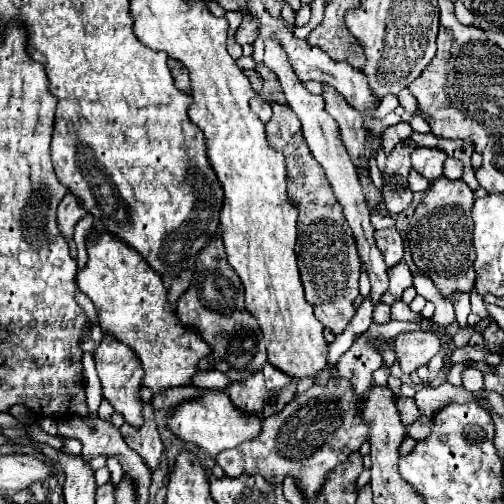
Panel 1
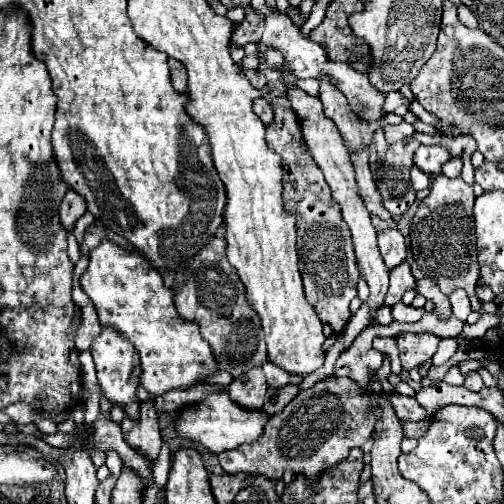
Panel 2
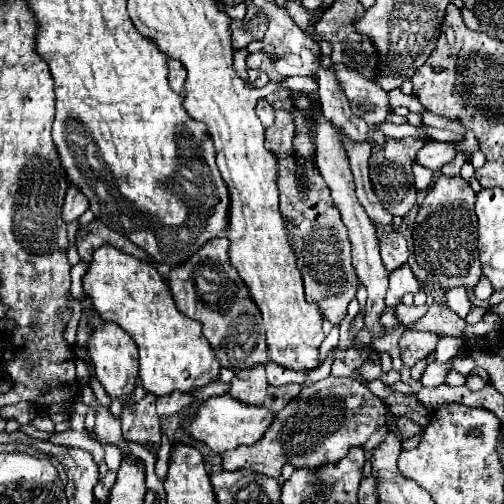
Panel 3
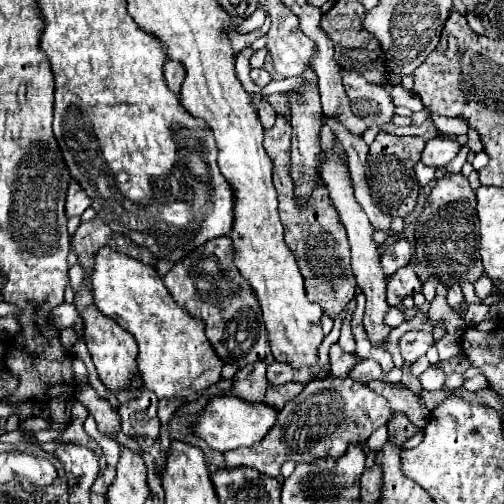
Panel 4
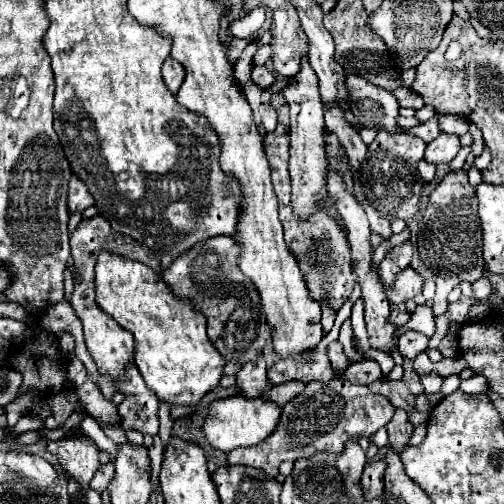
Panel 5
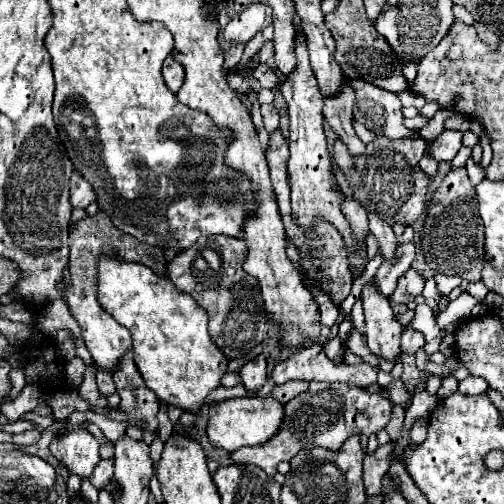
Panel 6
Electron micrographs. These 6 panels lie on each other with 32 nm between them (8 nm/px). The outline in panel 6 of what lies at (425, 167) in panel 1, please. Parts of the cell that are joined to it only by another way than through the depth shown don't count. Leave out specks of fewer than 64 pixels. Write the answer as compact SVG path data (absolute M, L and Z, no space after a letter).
M444 130L430 146L430 158L438 162L450 162L456 152L462 148L462 132L458 130Z

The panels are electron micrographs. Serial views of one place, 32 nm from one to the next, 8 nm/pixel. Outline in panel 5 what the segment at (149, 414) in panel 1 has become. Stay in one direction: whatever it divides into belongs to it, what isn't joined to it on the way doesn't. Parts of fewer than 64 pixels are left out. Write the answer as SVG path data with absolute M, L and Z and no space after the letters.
M128 368L128 380L124 380L124 388L120 392L126 396L122 404L118 404L118 414L122 416L122 428L138 430L142 434L156 436L158 434L158 398L148 392L138 368Z

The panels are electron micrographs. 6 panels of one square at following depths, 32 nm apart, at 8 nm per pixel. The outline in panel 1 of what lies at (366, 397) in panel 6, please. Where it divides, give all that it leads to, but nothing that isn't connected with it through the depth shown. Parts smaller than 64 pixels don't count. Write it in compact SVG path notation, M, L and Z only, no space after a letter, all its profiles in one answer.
M340 380L338 386L312 386L288 402L284 410L264 418L258 438L220 452L216 462L228 478L236 478L240 474L260 474L268 484L276 486L290 476L298 490L304 492L308 500L314 500L320 496L328 474L368 440L368 426L354 406L356 394L348 380Z

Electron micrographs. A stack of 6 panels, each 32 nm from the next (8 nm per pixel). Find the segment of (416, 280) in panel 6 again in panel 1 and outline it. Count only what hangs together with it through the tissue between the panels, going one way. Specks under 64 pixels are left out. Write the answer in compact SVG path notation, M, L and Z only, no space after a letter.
M398 262L396 266L388 268L388 278L390 278L390 286L388 290L382 294L382 302L384 304L394 304L396 300L402 298L402 292L412 286L412 274L406 266L406 262Z

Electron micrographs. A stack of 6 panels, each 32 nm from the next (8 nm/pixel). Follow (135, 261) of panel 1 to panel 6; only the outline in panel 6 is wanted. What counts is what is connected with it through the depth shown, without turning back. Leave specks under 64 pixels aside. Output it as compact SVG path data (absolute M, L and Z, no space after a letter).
M100 256L98 302L118 324L132 332L134 362L158 400L198 414L204 398L220 386L228 360L212 344L206 330L208 316L200 312L192 296L176 292L166 278L154 274L144 264Z

